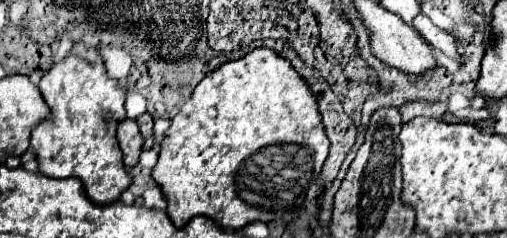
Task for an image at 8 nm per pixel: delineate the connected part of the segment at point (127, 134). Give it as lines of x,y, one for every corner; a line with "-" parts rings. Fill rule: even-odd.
123,119
117,123
117,139
119,139
119,145
121,145
121,151
123,151
123,161
125,161
125,167
131,169
137,159
139,159
139,153
141,153
141,133
139,133
139,127
133,119

